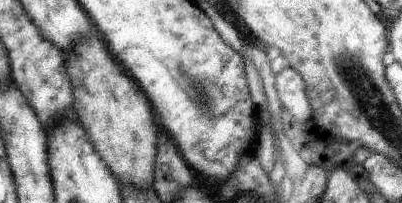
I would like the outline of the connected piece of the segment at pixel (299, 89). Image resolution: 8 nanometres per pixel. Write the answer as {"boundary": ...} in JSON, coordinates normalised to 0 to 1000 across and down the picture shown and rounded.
{"boundary":[[[709,340],[699,369],[687,365],[687,438],[692,473],[699,478],[701,517],[724,537],[719,557],[729,557],[729,576],[764,586],[774,567],[764,419],[739,350]]]}

